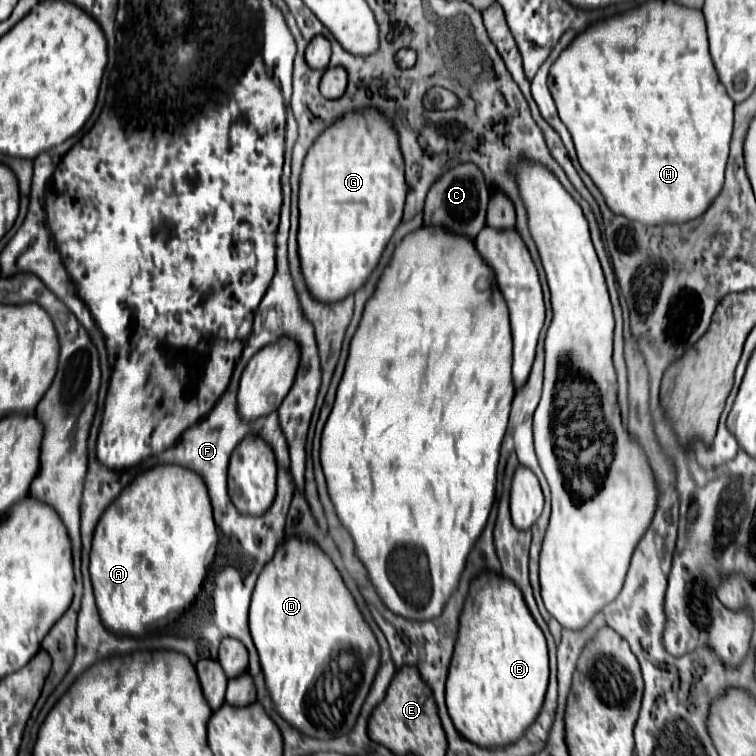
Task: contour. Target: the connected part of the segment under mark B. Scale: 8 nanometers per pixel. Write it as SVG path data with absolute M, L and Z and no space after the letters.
M481 572L469 586L447 678L447 710L459 734L479 746L507 746L537 718L549 680L547 642L509 578Z

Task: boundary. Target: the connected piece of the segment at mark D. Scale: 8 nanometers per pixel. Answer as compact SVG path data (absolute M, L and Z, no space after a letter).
M291 536L279 544L257 578L249 610L249 628L277 712L311 738L325 740L351 732L379 670L381 648L333 560L313 540L301 542L297 536Z

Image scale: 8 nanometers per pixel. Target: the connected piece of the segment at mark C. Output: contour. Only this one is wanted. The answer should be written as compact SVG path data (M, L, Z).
M459 164L437 178L437 182L429 188L425 200L425 224L427 226L445 226L455 234L469 236L471 240L485 226L487 202L489 202L489 186L485 182L483 172L475 164Z

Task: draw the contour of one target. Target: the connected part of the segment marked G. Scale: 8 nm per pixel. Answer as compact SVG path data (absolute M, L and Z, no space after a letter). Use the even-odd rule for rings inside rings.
M363 108L349 112L313 142L305 156L299 180L299 256L305 282L319 302L345 298L365 284L401 222L405 194L407 184L403 176L399 136L393 122L379 110Z

